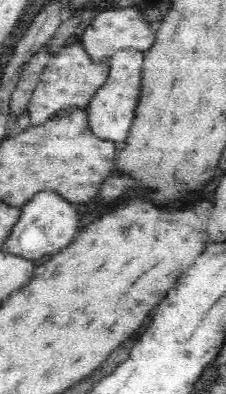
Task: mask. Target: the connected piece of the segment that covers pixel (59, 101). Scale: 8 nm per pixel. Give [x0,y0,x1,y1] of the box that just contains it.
[27,39,107,125]

